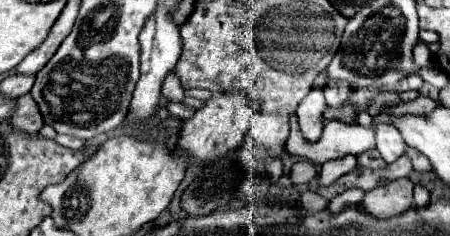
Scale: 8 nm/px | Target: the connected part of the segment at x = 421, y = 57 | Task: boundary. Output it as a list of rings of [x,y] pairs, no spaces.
[[[420,40],[418,46],[414,48],[414,60],[418,62],[418,66],[426,66],[430,62],[430,50],[424,40]]]

